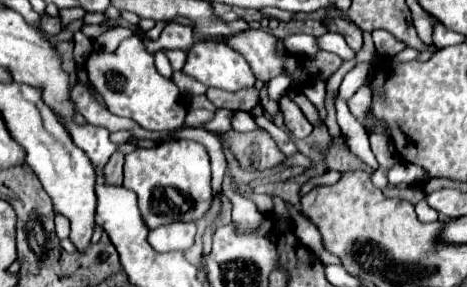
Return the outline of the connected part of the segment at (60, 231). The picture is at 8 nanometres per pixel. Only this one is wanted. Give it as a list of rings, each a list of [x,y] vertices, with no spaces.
[[[55,215],[55,232],[59,239],[67,239],[70,235],[70,222],[69,220],[61,215]]]

